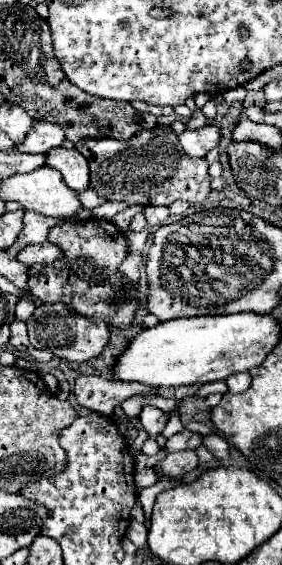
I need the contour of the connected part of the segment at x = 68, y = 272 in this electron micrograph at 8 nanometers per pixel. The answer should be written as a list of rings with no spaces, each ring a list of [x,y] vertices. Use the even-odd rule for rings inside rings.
[[[89,218],[83,222],[65,222],[61,226],[49,228],[47,240],[61,248],[63,258],[55,260],[55,266],[31,266],[27,280],[29,292],[41,302],[63,302],[77,314],[103,316],[113,332],[125,332],[135,320],[137,294],[133,290],[131,296],[127,296],[127,302],[123,302],[123,306],[111,306],[111,290],[117,290],[125,284],[117,272],[117,266],[127,258],[127,242],[121,236],[119,228],[109,220]],[[57,264],[65,266],[59,268]]]

